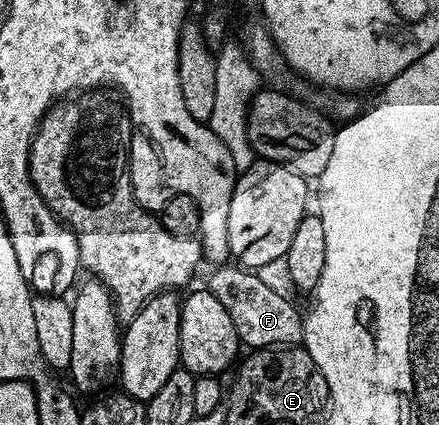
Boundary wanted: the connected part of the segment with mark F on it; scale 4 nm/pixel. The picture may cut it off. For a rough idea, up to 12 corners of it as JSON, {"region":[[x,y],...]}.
{"region":[[222,264],[208,289],[243,347],[303,341],[303,315],[253,269]]}

